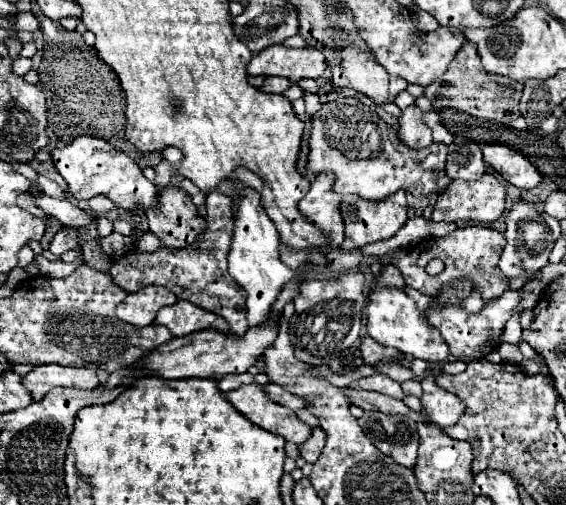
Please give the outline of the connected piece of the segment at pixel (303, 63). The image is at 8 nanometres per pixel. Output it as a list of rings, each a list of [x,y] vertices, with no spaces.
[[[272,45],[262,53],[256,53],[248,65],[248,73],[258,77],[286,77],[292,83],[300,79],[320,79],[324,77],[326,63],[324,55],[318,49],[302,47],[302,49],[288,49],[284,45]]]

